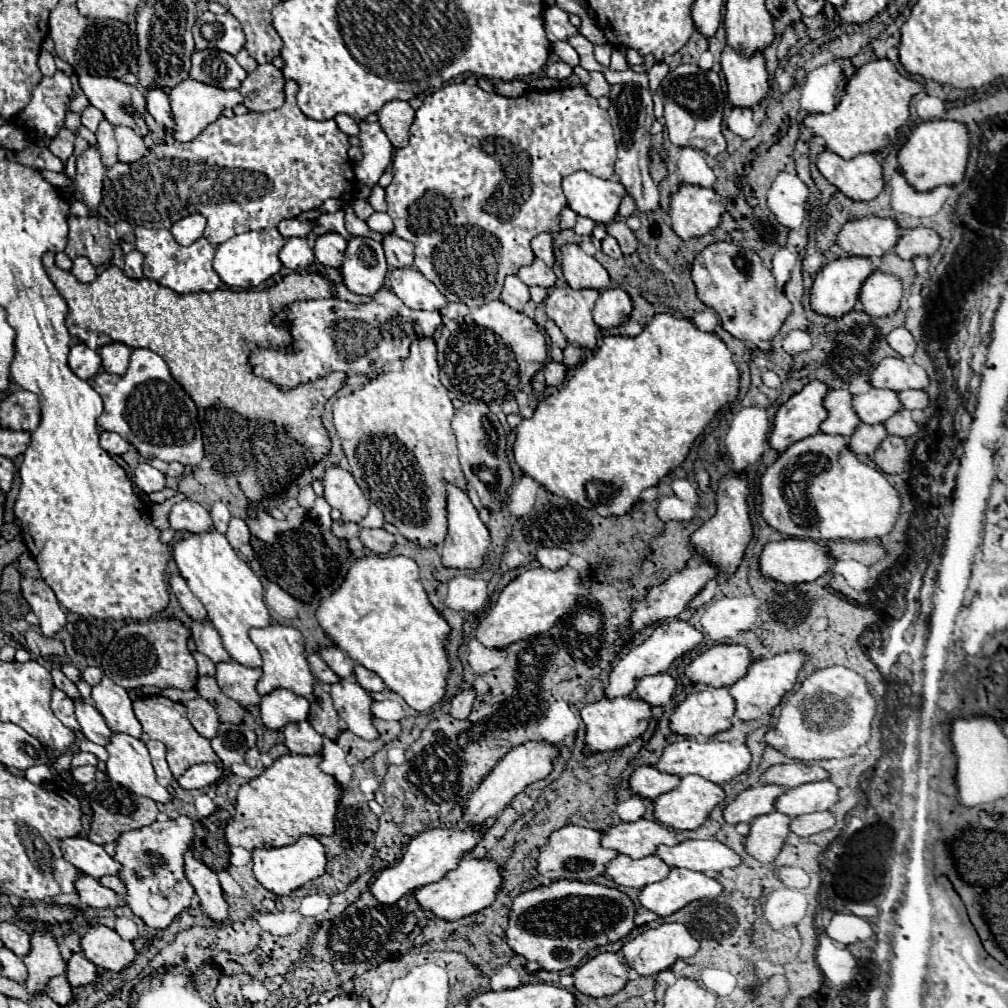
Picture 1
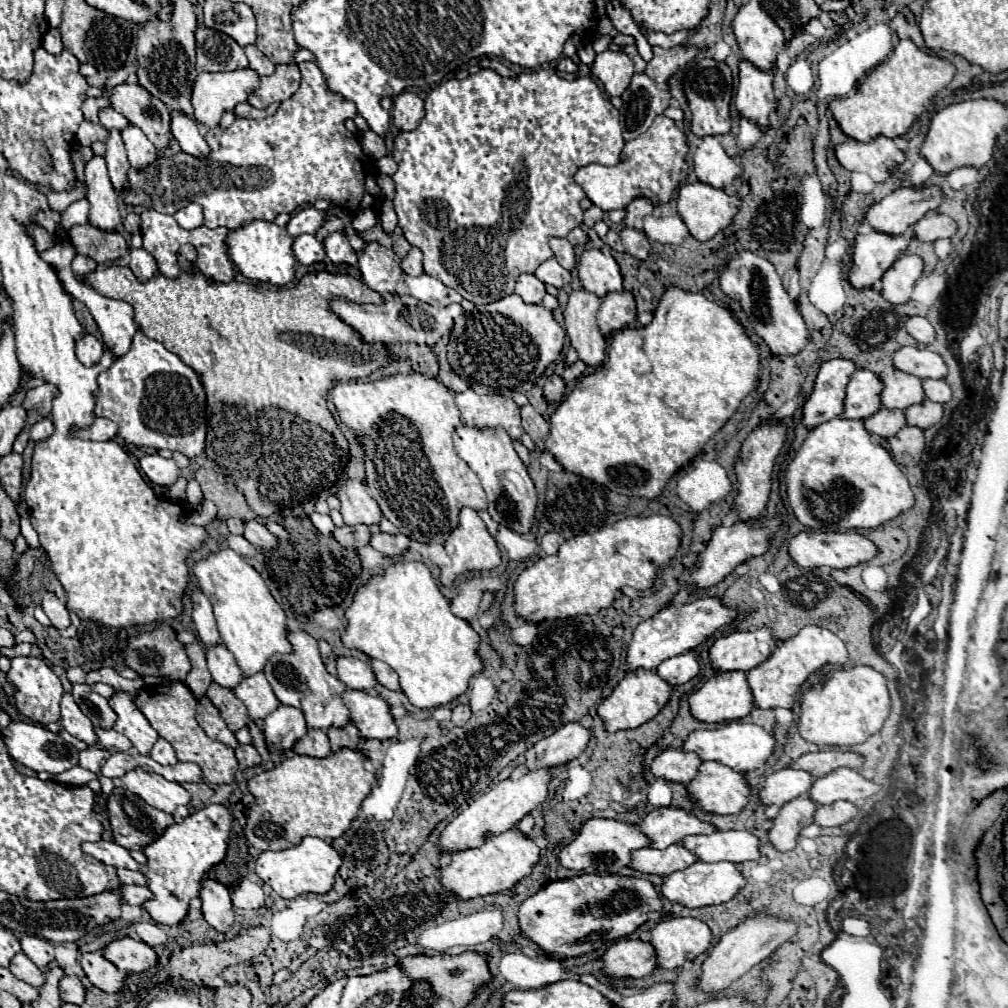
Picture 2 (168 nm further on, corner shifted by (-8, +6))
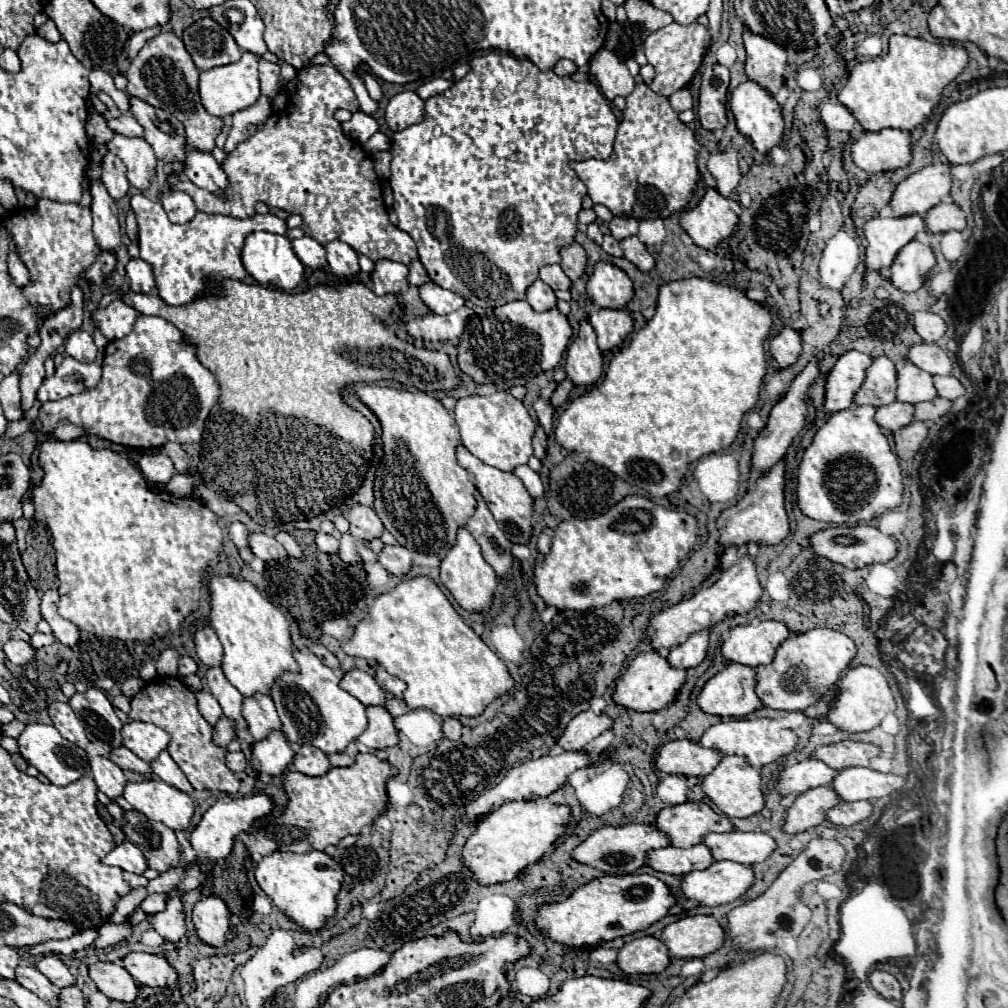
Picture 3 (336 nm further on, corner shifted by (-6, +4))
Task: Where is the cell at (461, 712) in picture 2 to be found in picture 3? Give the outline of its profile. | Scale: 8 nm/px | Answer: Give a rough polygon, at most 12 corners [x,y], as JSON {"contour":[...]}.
{"contour":[[457,716],[443,718],[443,734],[459,740],[463,724]]}

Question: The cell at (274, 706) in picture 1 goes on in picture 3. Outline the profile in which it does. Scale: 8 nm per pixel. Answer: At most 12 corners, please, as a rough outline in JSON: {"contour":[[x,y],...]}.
{"contour":[[283,730],[253,744],[261,774],[283,774],[293,746]]}

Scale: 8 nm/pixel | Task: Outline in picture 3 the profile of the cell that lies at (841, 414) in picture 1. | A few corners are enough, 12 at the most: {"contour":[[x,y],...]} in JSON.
{"contour":[[881,356],[867,368],[857,406],[895,402],[895,364]]}

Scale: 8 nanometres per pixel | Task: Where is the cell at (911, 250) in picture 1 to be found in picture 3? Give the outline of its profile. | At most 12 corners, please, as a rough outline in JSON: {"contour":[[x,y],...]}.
{"contour":[[937,204],[923,216],[927,232],[963,230],[965,214],[955,204]]}

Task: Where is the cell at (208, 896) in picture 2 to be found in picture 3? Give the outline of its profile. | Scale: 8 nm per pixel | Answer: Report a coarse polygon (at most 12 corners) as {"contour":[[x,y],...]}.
{"contour":[[211,894],[193,908],[197,936],[223,946],[229,910]]}

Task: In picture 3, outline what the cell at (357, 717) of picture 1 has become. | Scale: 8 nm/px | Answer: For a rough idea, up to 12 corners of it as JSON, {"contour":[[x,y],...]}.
{"contour":[[367,706],[369,726],[357,738],[379,750],[399,742],[385,706]]}

